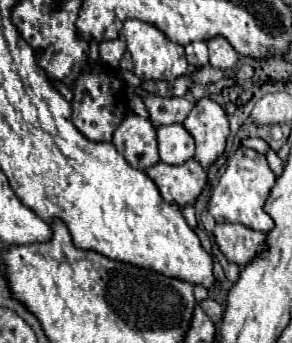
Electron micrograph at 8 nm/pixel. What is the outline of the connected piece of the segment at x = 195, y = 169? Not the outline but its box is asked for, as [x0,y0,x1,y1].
[145,158,207,206]

